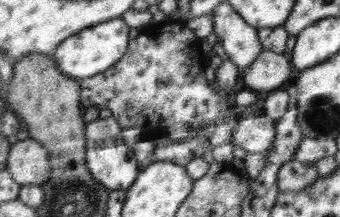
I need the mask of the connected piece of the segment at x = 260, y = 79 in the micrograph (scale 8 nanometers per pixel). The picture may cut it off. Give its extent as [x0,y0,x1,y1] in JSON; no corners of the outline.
[242,50,293,92]

